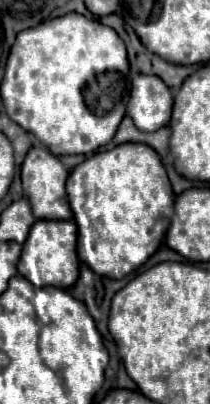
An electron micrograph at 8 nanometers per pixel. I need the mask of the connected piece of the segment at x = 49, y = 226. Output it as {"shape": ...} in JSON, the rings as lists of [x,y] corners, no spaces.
{"shape":[[[37,220],[23,244],[17,270],[35,288],[43,288],[43,286],[55,286],[63,290],[71,288],[79,278],[77,224],[73,220]]]}

